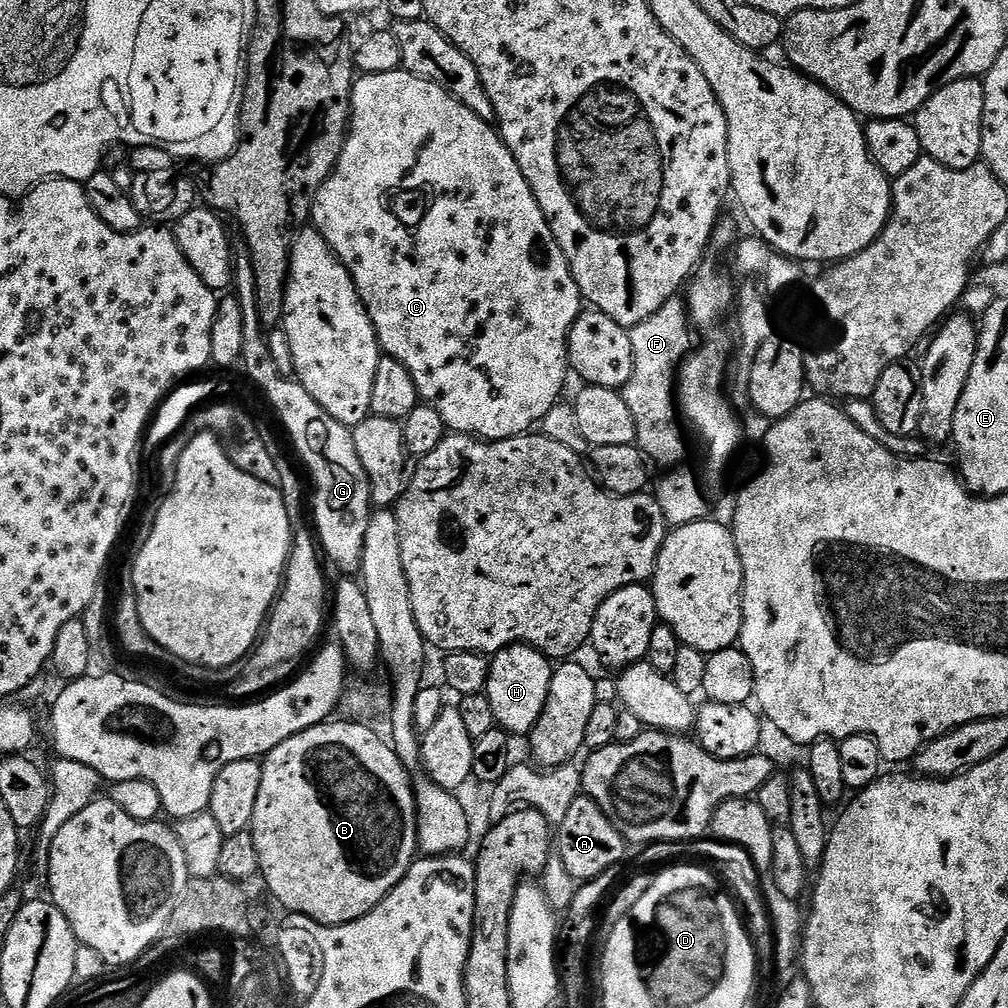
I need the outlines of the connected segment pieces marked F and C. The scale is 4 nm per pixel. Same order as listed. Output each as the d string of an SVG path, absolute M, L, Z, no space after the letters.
M673 298L658 310L658 314L650 315L650 318L640 322L630 329L632 338L632 377L625 382L622 395L633 415L634 426L636 427L636 440L639 447L645 453L668 452L672 448L672 456L676 462L684 456L684 440L676 429L678 421L678 409L674 403L674 389L678 383L678 369L685 356L689 355L688 328L690 329L690 317L685 301L680 298Z
M397 70L390 74L361 75L353 83L351 97L352 115L344 149L335 170L316 191L311 223L350 274L372 320L381 353L392 356L410 370L421 401L442 414L445 429L487 441L529 433L561 399L560 394L570 377L568 332L582 311L580 291L566 262L566 254L562 254L562 246L558 246L542 214L542 206L538 206L526 178L522 178L522 170L518 170L518 162L514 162L514 154L510 154L500 139L499 131L489 121L478 118L478 114L462 106L462 102L455 100L442 86Z

